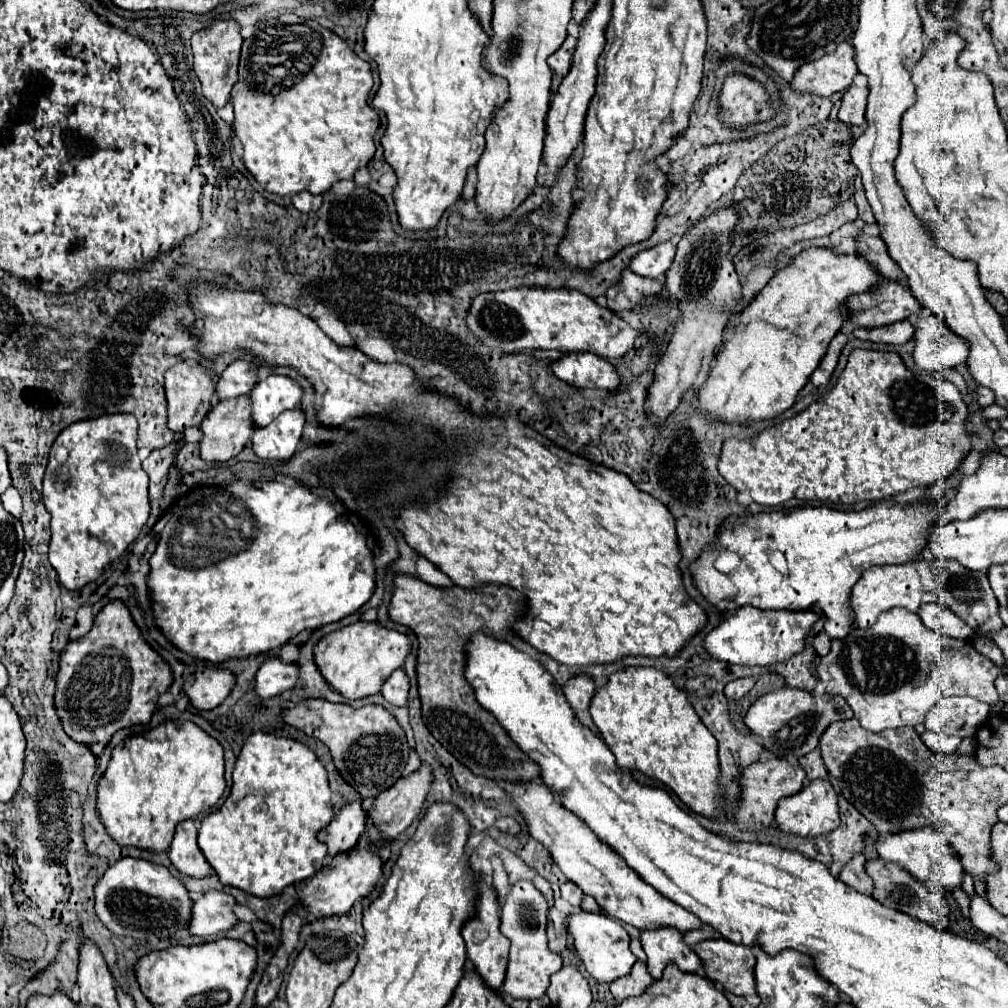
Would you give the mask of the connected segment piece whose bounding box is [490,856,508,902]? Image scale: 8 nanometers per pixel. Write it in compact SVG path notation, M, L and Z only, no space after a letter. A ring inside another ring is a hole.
M492 856L492 866L494 866L494 888L498 890L498 900L502 902L506 892L508 892L508 878L506 878L506 870L504 870L504 864L498 856Z

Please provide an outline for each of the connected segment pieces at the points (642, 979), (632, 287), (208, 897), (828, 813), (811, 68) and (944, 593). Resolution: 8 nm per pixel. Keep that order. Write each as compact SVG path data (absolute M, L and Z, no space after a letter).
M636 960L630 974L626 978L618 978L618 982L610 982L610 992L616 1000L624 1000L630 996L640 996L646 986L652 984L650 972L646 970L646 964L642 960Z
M628 268L622 270L622 278L610 286L610 290L606 290L606 302L608 308L612 312L620 312L620 310L634 310L636 306L640 306L640 302L644 300L644 296L648 294L656 294L664 288L660 278L642 278L634 272L630 272Z
M206 892L194 902L190 932L196 936L214 936L218 932L228 932L238 924L234 914L236 900L226 892Z
M822 778L810 780L798 794L792 794L790 798L782 798L782 802L778 802L776 824L780 830L792 832L798 836L818 836L834 830L840 824L836 790L828 780L822 780Z
M842 42L832 54L826 54L818 60L802 64L790 86L798 94L808 92L808 94L816 94L816 96L832 96L836 92L844 92L852 84L854 74L858 74L858 68L856 68L856 62L854 62L854 50L852 50L850 44Z
M916 560L900 566L872 566L862 574L852 590L852 610L856 614L854 626L870 628L878 616L890 608L902 606L910 612L916 612L926 602L942 602L954 610L962 620L966 620L976 634L986 636L992 630L1000 630L1004 624L998 614L998 600L988 584L986 572L972 572L958 562L942 562L942 572L934 572L930 562Z

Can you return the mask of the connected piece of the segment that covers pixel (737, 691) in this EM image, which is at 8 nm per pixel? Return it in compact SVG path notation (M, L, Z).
M738 678L726 684L724 694L728 700L740 700L744 694L750 692L750 688L754 686L754 678Z

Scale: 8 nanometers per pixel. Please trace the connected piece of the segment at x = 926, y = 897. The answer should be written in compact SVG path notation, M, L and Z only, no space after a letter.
M870 860L866 862L866 872L874 878L874 898L894 910L900 910L904 914L910 914L922 922L934 924L938 918L948 914L948 902L944 896L938 896L936 892L930 892L926 886L922 886L916 878L912 878L906 870L902 870L898 864L886 862L886 860Z

